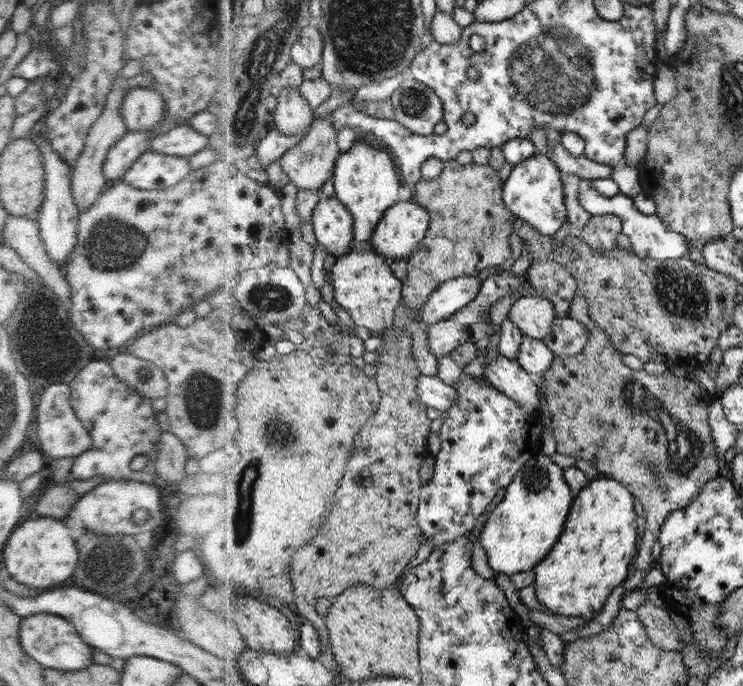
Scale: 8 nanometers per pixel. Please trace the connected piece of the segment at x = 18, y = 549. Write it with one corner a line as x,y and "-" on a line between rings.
40,516
32,520
22,520
12,530
2,552
4,552
4,562
8,572
18,582
24,582
26,586
34,586
34,588
48,588
68,580
80,556
65,520

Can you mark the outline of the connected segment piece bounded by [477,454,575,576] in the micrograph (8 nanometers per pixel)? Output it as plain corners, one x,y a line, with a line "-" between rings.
550,456
530,462
518,478
516,486
506,488
503,500
490,511
484,530
477,538
487,554
487,561
496,574
510,576
533,569
558,542
565,528
566,517
574,506
573,490
566,482
565,469
554,463

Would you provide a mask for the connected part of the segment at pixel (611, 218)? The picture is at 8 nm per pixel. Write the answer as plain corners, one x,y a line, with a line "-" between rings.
612,213
591,215
578,234
580,240
585,241
593,250
608,251
617,245
622,224
622,219

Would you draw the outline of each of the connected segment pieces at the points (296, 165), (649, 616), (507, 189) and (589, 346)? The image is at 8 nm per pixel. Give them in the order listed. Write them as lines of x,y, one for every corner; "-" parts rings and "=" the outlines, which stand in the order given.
335,112
326,118
315,120
310,132
302,143
292,150
288,150
280,159
280,164
291,182
297,184
299,189
302,190
319,190
322,193
322,188
326,186
328,180
334,179
337,170
338,158
343,154
338,146
338,130
334,128
=
649,599
636,609
641,623
650,640
665,651
676,651
682,646
678,629
668,614
668,609
655,606
=
545,153
534,154
532,157
513,165
511,173
503,182
502,187
500,195
508,210
516,215
516,218
532,225
540,235
554,235
566,222
560,170
=
580,290
577,291
577,296
574,298
570,307
570,312
566,317
556,316
552,321
552,328
546,337
543,338
543,343
553,352
553,361
551,366
540,376
539,391
545,396
548,409
551,413
551,430
556,441
556,450
560,454
570,455
574,459
581,458
585,461
592,462
594,466
598,466
600,470
604,470
610,478
617,479
618,482
626,483
630,490
633,491
634,496
642,503
644,507
643,514
646,518
646,527
644,536
639,544
638,558
635,559
635,571
644,570
651,562
652,547
655,541
658,541
658,534
660,534
660,527
666,520
670,513
676,510
684,509
689,506
701,494
702,486
706,482
714,480
720,472
718,460
716,460
716,443
714,443
713,431
710,430
709,422
709,404
715,398
710,393
701,390
698,387
698,382
684,376
678,376
678,373
671,373
669,371
665,374
648,374
644,369
632,370
622,362
623,354
612,345
612,341
608,339
608,335
598,327
596,322
590,318
588,313
588,304
585,297

